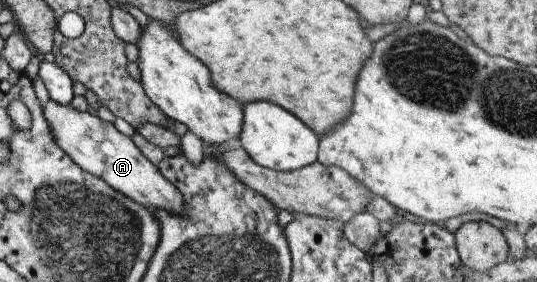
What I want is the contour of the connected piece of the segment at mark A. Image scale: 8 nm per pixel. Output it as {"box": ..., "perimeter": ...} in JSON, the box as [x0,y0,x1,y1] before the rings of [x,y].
{"box":[42,100,185,215],"perimeter":[[[53,100],[45,103],[42,112],[57,147],[83,171],[102,179],[116,192],[129,197],[151,213],[155,209],[171,211],[173,215],[185,211],[185,203],[177,188],[161,177],[156,165],[145,159],[131,138],[118,132],[111,122],[99,119],[95,112],[75,111],[70,104],[61,105]]]}

